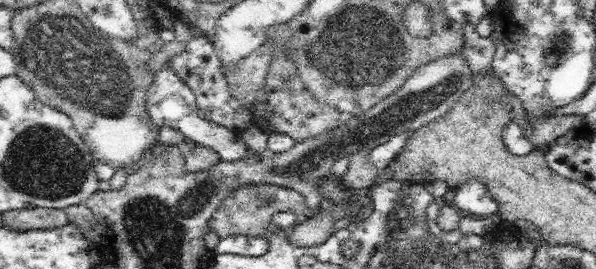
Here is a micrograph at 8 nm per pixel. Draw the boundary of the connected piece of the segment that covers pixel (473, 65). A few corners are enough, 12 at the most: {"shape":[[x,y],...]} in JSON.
{"shape":[[464,24],[462,54],[472,72],[485,75],[496,52],[491,37]]}

